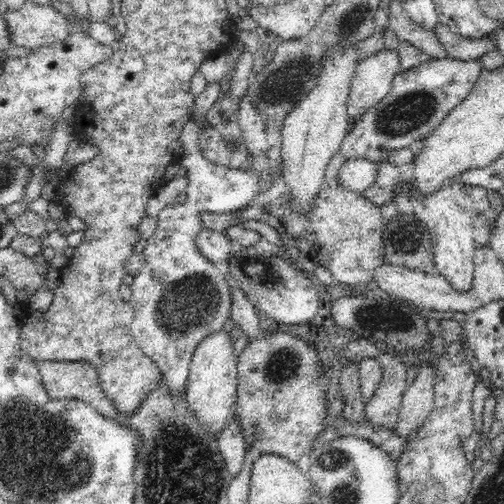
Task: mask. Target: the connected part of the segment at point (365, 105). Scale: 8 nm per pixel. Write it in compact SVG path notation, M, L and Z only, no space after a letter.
M382 49L370 57L362 56L351 76L348 118L358 120L369 108L376 106L391 89L394 77L399 72L398 49Z

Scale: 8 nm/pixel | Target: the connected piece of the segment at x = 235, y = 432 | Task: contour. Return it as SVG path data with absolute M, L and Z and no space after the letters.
M230 420L226 429L219 435L218 444L229 473L232 477L238 476L244 464L244 454L246 454L243 432L239 423Z

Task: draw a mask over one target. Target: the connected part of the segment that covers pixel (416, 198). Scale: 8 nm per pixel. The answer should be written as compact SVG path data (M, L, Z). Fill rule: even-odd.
M447 182L429 195L418 193L418 189L412 189L409 194L413 212L431 233L434 274L444 276L459 292L468 292L474 286L476 253L478 248L489 244L489 220L493 211L490 209L487 192L479 186Z

